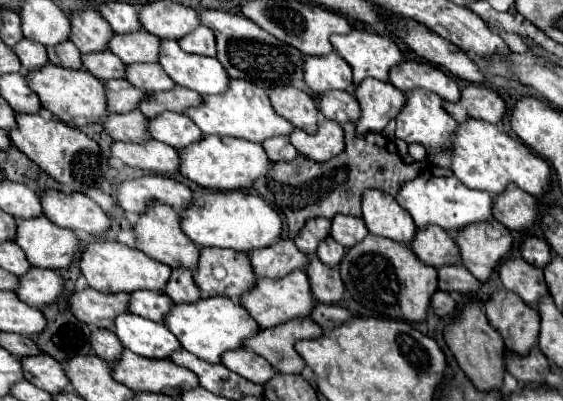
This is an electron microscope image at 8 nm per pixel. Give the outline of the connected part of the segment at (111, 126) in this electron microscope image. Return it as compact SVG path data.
M134 110L128 114L108 114L102 120L102 124L114 140L122 140L122 142L146 142L146 140L150 140L148 118L140 110Z

